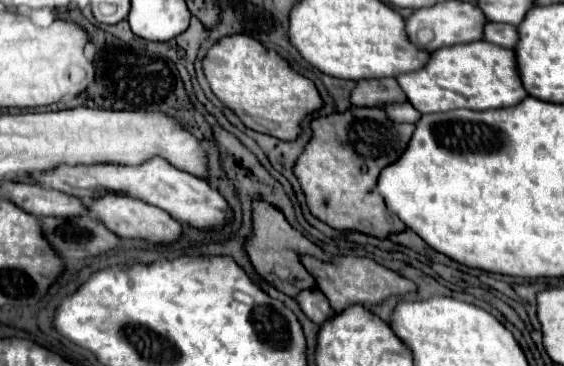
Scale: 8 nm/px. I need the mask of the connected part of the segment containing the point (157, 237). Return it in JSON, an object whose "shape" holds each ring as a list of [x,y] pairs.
{"shape":[[[109,194],[105,198],[95,200],[93,204],[89,204],[89,210],[93,214],[99,216],[101,222],[105,222],[105,226],[115,232],[117,236],[123,238],[141,238],[141,240],[149,240],[153,244],[173,244],[181,238],[183,230],[181,224],[177,220],[173,220],[167,212],[163,212],[161,208],[155,208],[151,204],[145,204],[141,200],[129,198],[129,196],[121,196],[121,194]]]}

